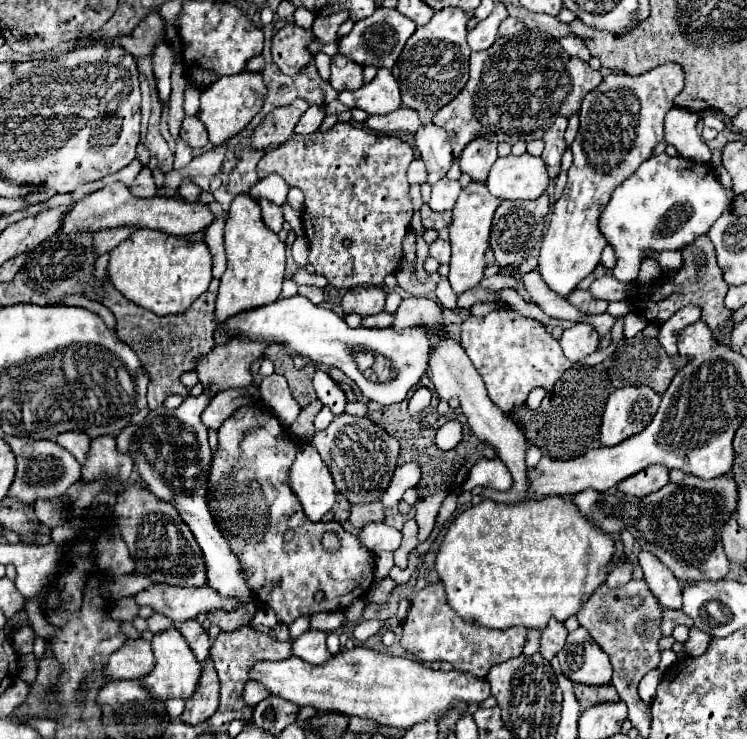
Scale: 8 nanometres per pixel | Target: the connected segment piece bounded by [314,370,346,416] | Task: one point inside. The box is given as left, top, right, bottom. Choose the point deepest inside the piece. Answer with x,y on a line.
329,394

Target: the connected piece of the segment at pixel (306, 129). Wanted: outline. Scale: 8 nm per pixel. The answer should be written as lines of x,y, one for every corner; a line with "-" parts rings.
310,106
304,112
304,116
298,120
298,124
294,128
294,134
304,134
304,136
312,134
312,132
318,130
318,126
320,126
322,120
324,120
324,110
320,110
318,106

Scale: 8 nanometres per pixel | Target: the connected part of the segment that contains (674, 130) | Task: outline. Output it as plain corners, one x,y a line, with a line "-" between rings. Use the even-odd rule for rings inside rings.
674,106
666,114
666,134
664,140
672,144
680,156
694,162
710,162
710,148
700,138
696,124
700,116
692,110

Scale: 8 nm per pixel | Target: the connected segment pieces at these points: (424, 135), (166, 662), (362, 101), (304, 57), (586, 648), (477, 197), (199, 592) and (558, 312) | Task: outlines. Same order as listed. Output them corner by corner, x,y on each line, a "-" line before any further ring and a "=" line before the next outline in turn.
424,122
414,132
414,142
426,164
428,184
436,184
440,178
446,176
454,162
450,134
444,128
436,126
434,122
=
170,626
166,630
158,632
152,638
152,652
154,652
156,664
148,674
144,674
140,678
142,688
150,696
154,696
154,700
160,700
160,702
166,702
166,700
172,700
172,698
186,700
188,696
192,696
192,692
196,690
196,684
198,684
198,676
202,672
202,664
190,652
190,646
182,638
180,630
176,626
=
380,68
370,84
354,92
341,91
337,99
348,108
358,106
368,114
390,114
400,106
400,88
390,70
=
286,24
272,38
272,58
282,74
294,76
312,58
308,44
314,40
312,30
298,28
296,24
=
576,628
568,634
558,660
566,678
582,684
608,684
612,678
612,664
606,652
590,638
586,628
=
470,182
462,192
452,208
454,218
450,224
450,244
452,244
452,260
450,260
450,274
448,280
456,294
466,292
468,288
478,286
478,282
484,276
484,252
488,248
490,238
490,226
492,216
500,200
488,192
488,186
484,182
=
152,584
134,596
136,604
150,606
176,624
196,618
200,612
226,610
232,612
240,606
234,596
220,596
214,588
180,588
168,584
=
514,270
512,276
518,278
518,280
524,280
524,286
526,286
526,290
528,290
532,302
536,302
548,316
558,318
558,320
586,322
586,314
580,314
566,298
558,296
556,292
552,292
552,290
544,284
542,276
540,276
536,270
528,272
528,274
522,276
522,278
520,278
520,276
516,274
516,270

